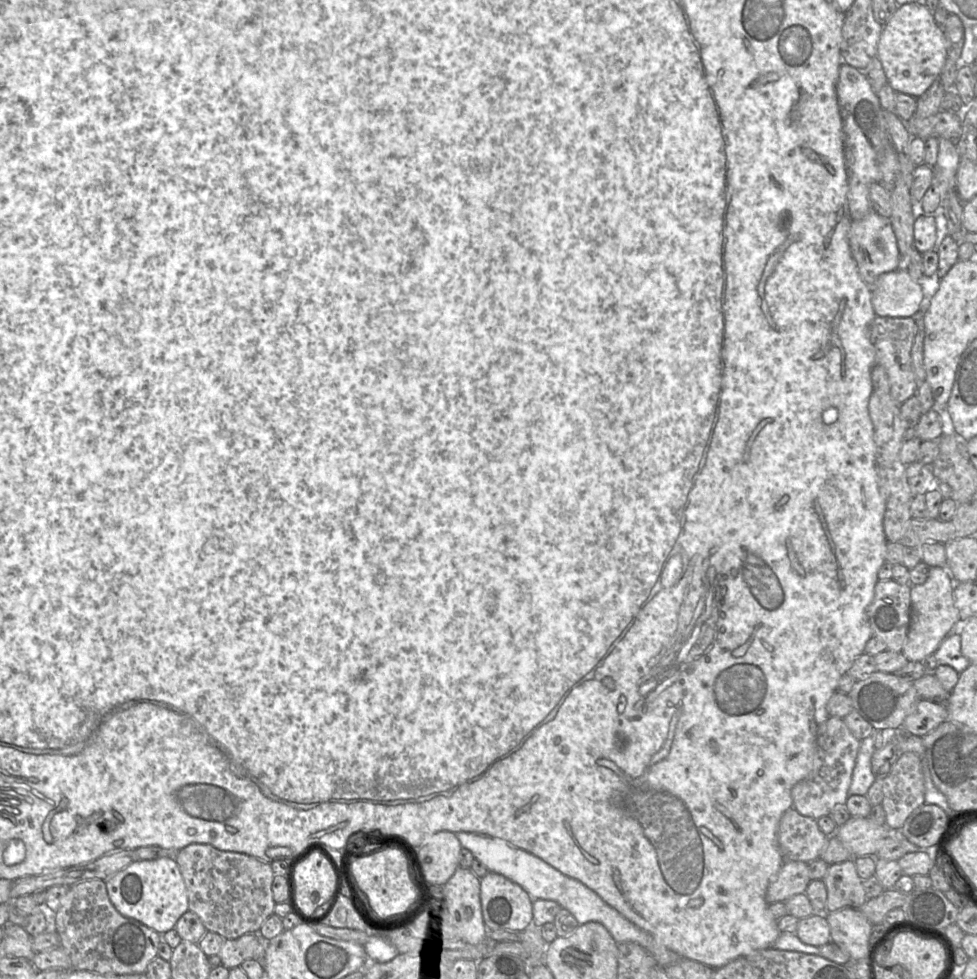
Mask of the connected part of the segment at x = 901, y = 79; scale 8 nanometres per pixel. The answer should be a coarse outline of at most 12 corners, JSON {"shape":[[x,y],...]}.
{"shape":[[919,1],[883,25],[876,57],[895,92],[918,98],[948,58]]}

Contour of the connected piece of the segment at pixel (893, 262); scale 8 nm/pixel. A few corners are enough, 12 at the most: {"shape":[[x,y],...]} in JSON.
{"shape":[[871,211],[852,221],[848,241],[870,286],[900,267],[889,218]]}

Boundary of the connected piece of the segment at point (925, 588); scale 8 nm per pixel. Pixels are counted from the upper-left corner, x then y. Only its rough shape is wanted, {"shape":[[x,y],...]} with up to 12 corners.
{"shape":[[932,566],[910,590],[902,654],[921,662],[960,621],[954,580]]}

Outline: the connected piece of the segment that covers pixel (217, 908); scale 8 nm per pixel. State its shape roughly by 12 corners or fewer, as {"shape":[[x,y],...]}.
{"shape":[[204,843],[175,860],[188,910],[226,940],[274,914],[271,863]]}

